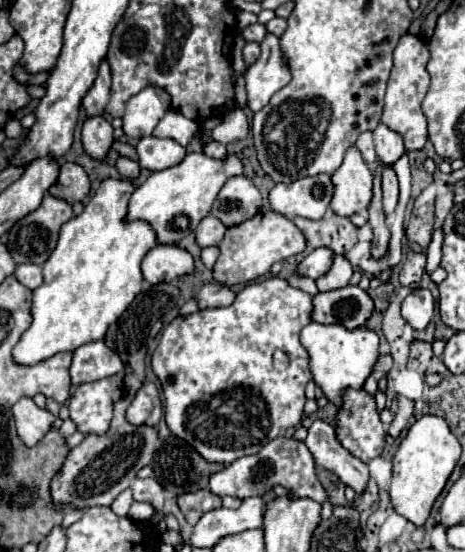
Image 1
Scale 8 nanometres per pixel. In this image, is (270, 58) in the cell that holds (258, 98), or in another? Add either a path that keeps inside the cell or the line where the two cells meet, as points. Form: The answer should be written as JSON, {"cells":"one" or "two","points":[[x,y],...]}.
{"cells":"one","points":[[275,79]]}

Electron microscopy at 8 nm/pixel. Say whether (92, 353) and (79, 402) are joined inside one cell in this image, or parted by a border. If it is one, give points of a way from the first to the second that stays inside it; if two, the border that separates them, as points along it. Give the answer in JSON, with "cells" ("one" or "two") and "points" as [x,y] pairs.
{"cells":"two","points":[[73,388],[79,386],[79,384],[96,382],[97,380],[102,380],[103,378],[114,376],[115,374],[122,374]]}

